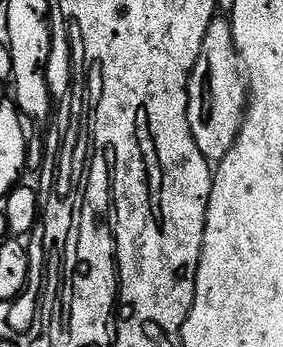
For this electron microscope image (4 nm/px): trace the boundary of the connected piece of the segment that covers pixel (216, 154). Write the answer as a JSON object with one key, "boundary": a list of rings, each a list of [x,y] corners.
{"boundary":[[[222,17],[215,18],[202,42],[200,57],[190,75],[188,89],[188,125],[196,141],[196,149],[212,165],[216,165],[232,149],[242,128],[248,102],[248,84],[234,48],[234,35],[229,22]]]}

